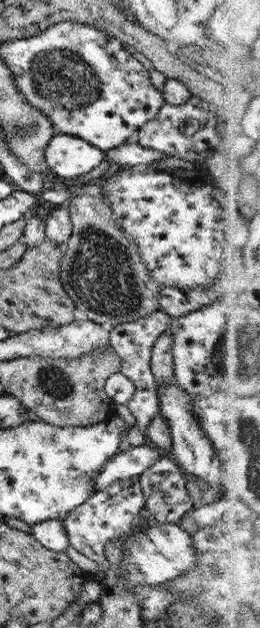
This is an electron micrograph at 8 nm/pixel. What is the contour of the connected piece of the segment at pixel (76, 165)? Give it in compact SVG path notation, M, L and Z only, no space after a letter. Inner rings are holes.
M55 133L44 147L44 160L56 180L84 175L104 159L104 151L73 135Z

